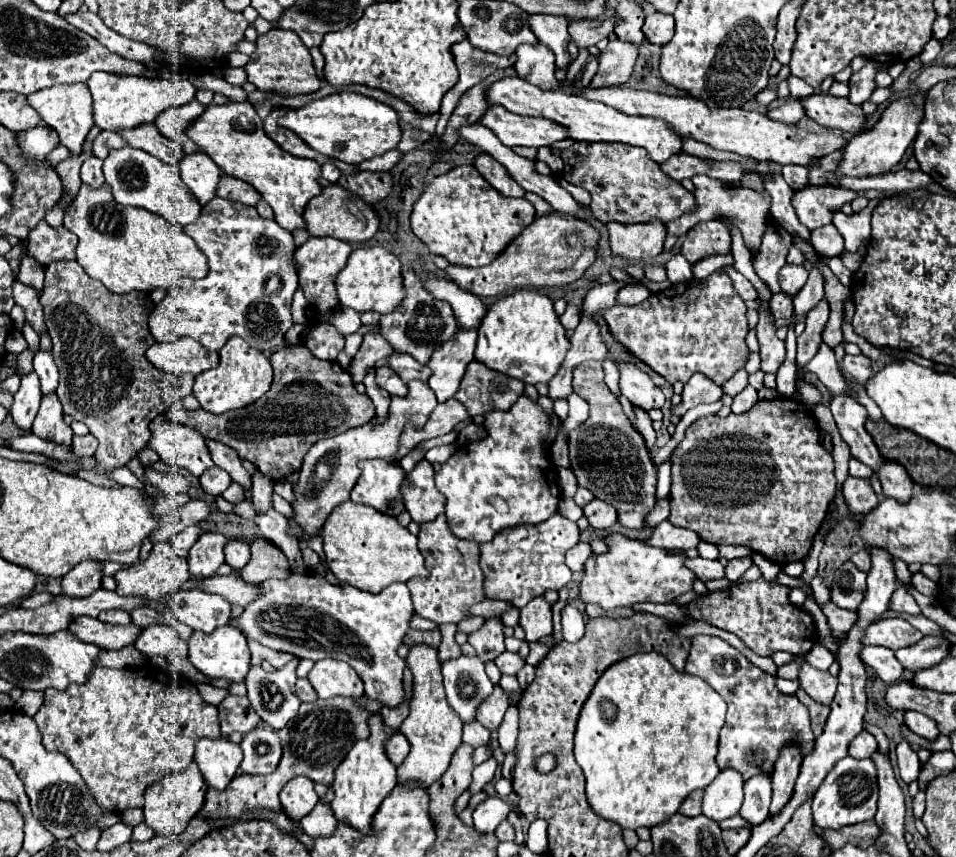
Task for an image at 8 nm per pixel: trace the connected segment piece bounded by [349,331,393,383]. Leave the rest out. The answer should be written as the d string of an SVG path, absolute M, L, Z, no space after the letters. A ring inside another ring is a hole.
M373 331L365 333L363 343L359 347L359 353L355 355L355 359L353 359L351 367L349 367L353 383L361 383L363 377L365 377L365 371L369 367L373 367L377 361L391 355L391 353L393 353L391 345L387 345L387 341L379 333L373 333Z

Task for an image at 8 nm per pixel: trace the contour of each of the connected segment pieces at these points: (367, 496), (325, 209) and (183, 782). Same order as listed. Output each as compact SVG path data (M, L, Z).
M367 459L361 461L359 467L363 473L351 489L351 501L397 517L397 513L405 509L403 497L399 493L405 477L403 469L397 463L387 463L383 459Z
M339 185L325 187L321 195L313 197L309 201L309 205L305 207L303 219L305 219L309 235L335 237L335 239L343 239L347 243L363 243L363 241L371 239L379 227L379 219L377 219L375 211L365 201L359 201L359 197L351 197Z
M195 761L181 773L171 773L165 775L163 779L155 781L153 785L149 785L149 789L145 789L145 823L155 829L157 835L175 835L175 833L183 833L183 829L187 827L187 823L197 815L197 811L203 807L205 801L205 791L207 791L207 783L203 781L203 775L199 773Z

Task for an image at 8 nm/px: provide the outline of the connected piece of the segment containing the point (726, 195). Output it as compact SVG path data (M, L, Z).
M707 175L693 177L693 183L695 183L695 199L697 199L699 209L695 209L695 213L691 213L691 215L695 215L697 221L709 221L709 219L723 217L743 231L743 239L749 249L757 249L761 245L761 237L765 233L765 219L769 217L767 193L761 195L753 189L743 187L741 183L737 183L735 187L725 187L721 181L711 179Z

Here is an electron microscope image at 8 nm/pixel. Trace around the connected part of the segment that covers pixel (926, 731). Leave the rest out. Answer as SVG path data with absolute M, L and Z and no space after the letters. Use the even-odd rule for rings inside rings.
M905 711L905 725L913 733L917 733L917 735L921 735L925 739L935 739L939 735L939 729L937 729L935 721L929 719L923 713L917 713L917 711Z

